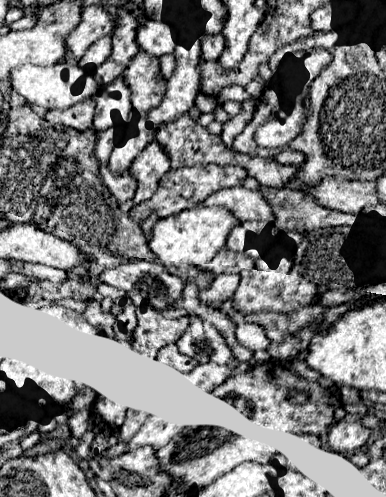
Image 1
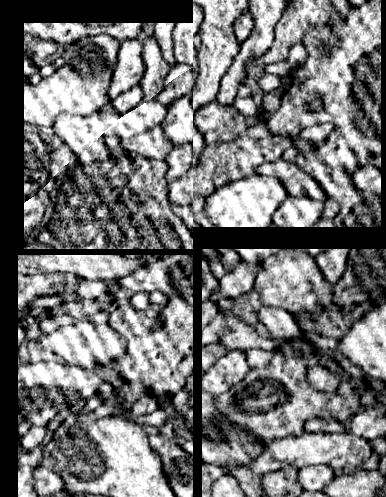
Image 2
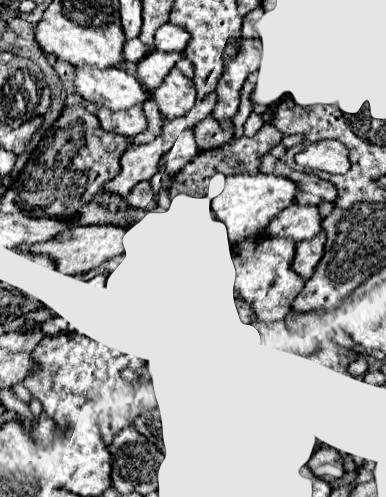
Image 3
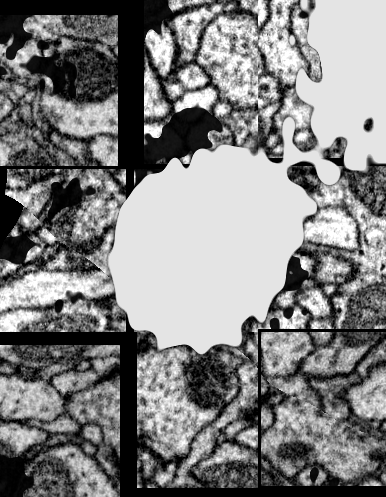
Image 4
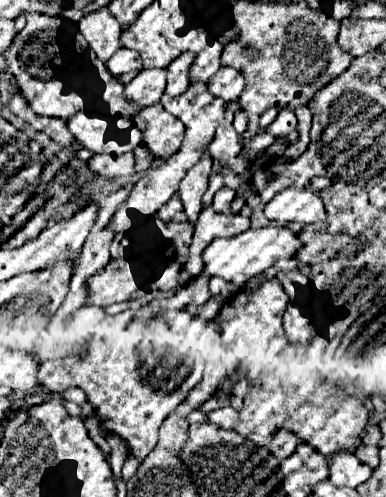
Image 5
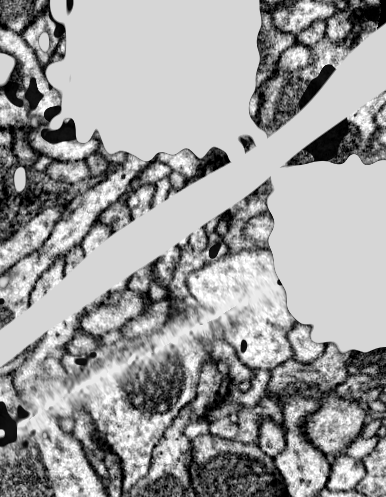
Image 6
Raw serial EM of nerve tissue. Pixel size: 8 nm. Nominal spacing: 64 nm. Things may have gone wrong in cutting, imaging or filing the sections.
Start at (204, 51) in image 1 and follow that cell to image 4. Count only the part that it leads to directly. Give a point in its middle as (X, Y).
(266, 92)

